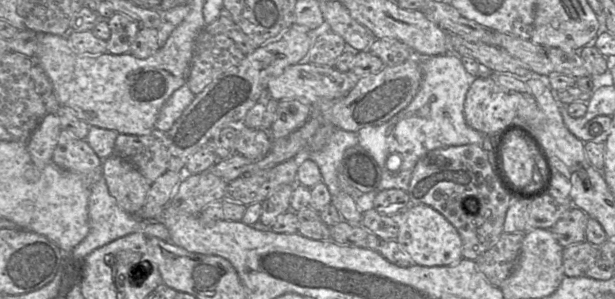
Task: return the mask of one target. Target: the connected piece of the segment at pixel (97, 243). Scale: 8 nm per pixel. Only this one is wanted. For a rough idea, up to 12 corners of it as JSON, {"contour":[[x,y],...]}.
{"contour":[[103,176],[90,187],[88,235],[70,252],[83,261],[132,233],[169,241],[162,223],[124,211]]}

